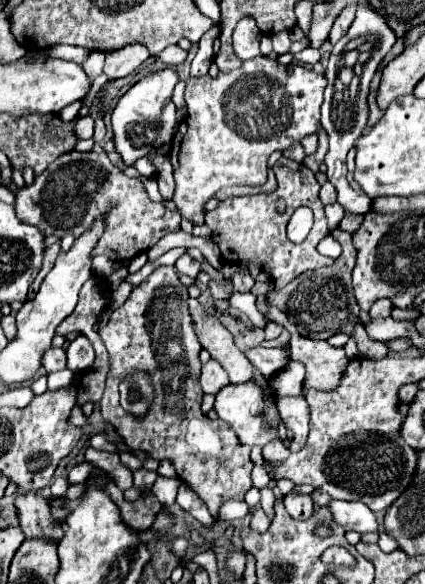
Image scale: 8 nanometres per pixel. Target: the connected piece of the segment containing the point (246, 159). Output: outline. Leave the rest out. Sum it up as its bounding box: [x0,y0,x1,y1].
[170,56,326,224]

